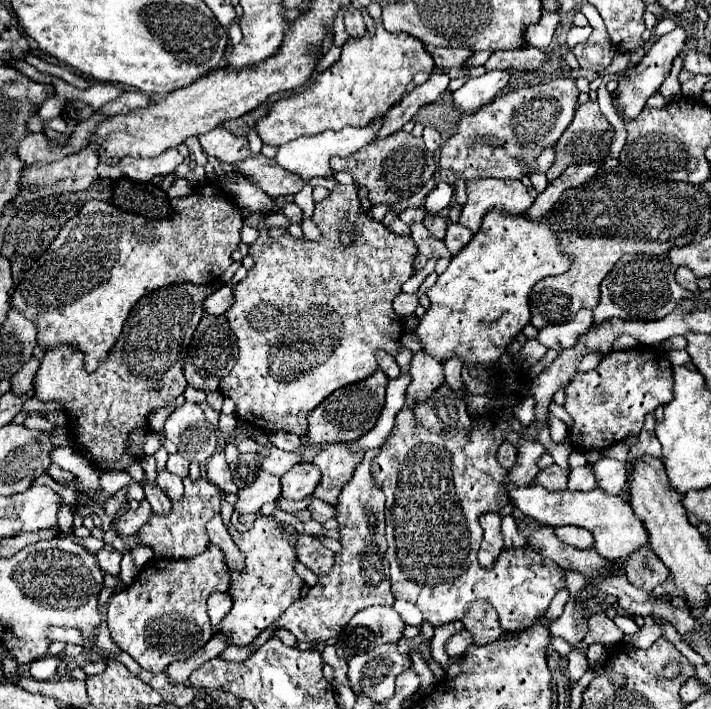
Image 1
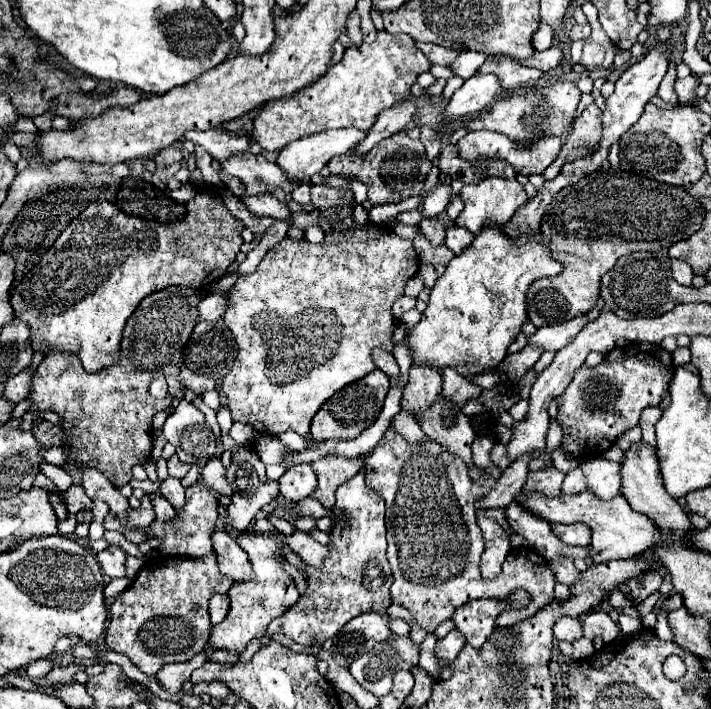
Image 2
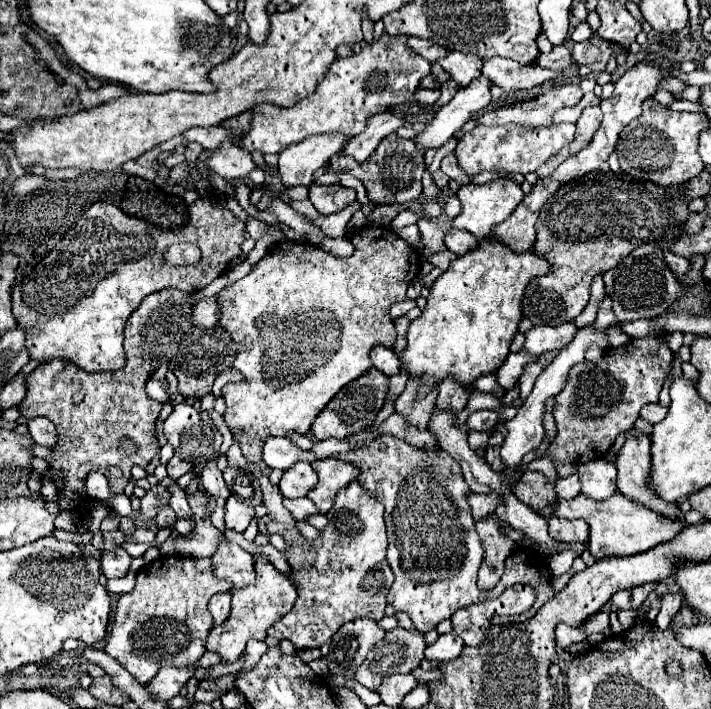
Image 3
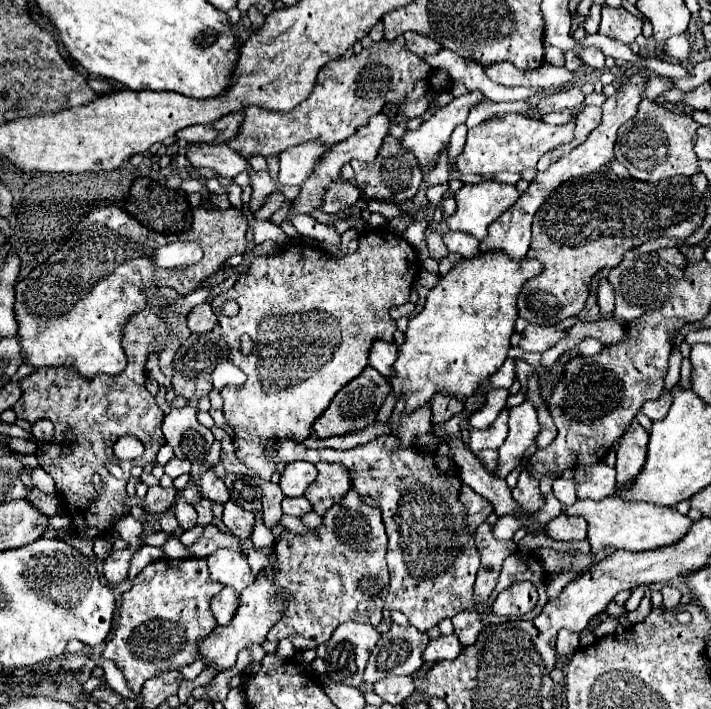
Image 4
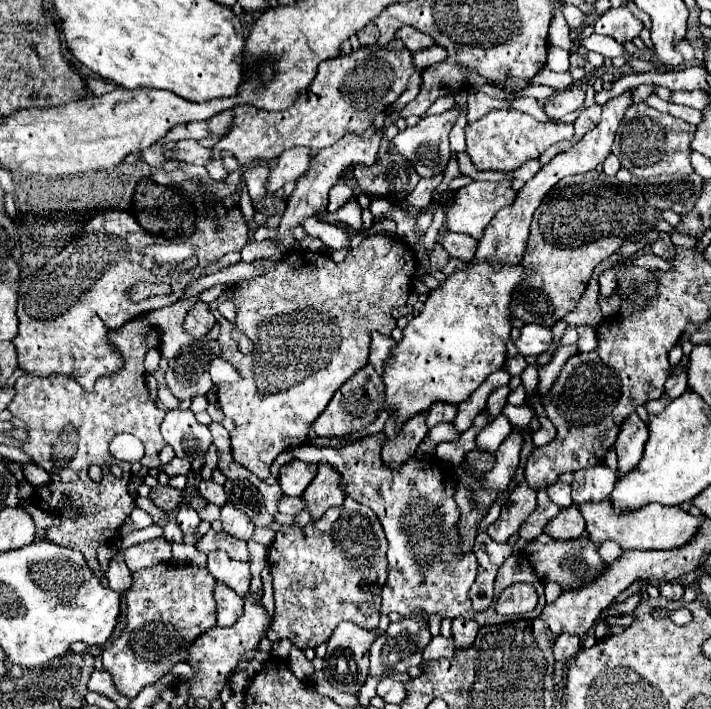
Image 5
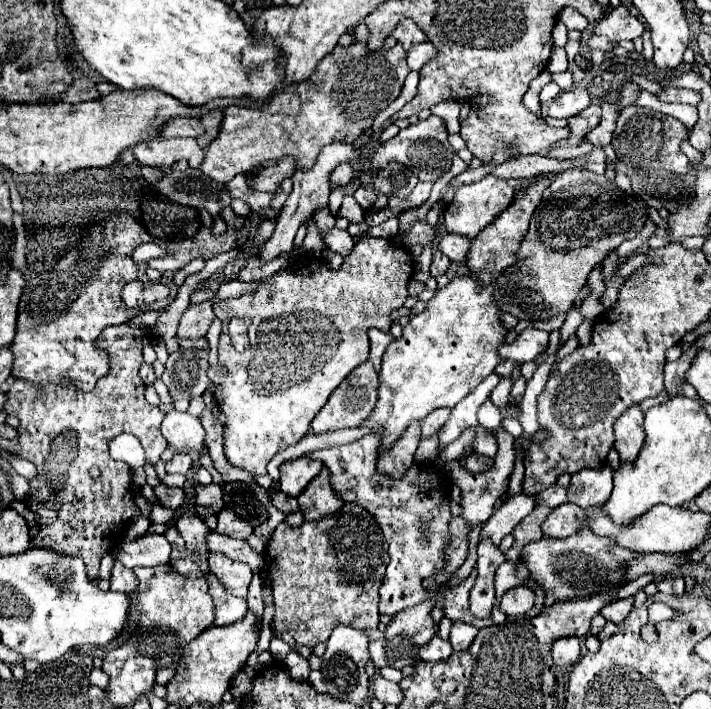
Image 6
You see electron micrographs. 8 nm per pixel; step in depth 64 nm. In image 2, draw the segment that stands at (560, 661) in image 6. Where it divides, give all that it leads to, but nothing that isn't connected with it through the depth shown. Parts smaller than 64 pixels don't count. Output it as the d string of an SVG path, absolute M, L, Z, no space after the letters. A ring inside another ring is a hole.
M560 618L554 624L554 638L574 642L582 638L582 620L580 618Z

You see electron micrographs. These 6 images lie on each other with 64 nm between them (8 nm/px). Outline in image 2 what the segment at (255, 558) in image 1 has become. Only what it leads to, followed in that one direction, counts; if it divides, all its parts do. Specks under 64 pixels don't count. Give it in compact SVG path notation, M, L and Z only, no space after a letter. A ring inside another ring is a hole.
M266 518L256 522L256 536L252 536L252 538L238 536L236 540L242 546L242 550L250 556L250 562L252 562L252 568L254 568L254 580L244 582L244 584L234 584L230 588L230 592L228 592L230 612L228 612L226 620L216 624L210 632L208 644L212 648L228 650L228 652L242 652L252 638L266 636L268 624L274 618L282 616L286 610L290 610L296 604L296 600L300 598L294 580L284 572L284 568L280 564L280 554L282 554L280 544L284 540L272 528L272 524ZM270 532L272 532L272 536L268 536Z

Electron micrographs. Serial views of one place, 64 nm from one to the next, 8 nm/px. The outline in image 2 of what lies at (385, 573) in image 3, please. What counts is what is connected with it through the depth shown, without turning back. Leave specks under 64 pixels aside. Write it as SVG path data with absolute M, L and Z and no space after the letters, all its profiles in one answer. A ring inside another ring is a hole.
M364 470L336 490L336 504L330 510L332 530L328 556L320 568L306 566L308 582L300 600L268 626L268 636L284 634L302 646L322 646L338 630L364 612L386 612L390 606L392 572L386 560L384 500L364 482Z

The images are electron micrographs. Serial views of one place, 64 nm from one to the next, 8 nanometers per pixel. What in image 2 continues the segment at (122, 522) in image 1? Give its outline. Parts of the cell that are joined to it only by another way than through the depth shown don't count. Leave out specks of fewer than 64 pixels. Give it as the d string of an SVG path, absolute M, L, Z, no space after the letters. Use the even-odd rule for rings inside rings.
M144 494L144 498L140 500L140 508L128 512L128 528L146 528L150 526L150 522L154 522L152 496Z

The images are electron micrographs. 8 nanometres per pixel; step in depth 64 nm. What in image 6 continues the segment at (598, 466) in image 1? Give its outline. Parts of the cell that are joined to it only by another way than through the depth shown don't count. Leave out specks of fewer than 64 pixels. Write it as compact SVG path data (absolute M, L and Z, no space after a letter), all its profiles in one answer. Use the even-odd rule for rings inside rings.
M590 468L572 474L568 486L568 500L588 510L592 506L602 506L612 492L612 468Z

